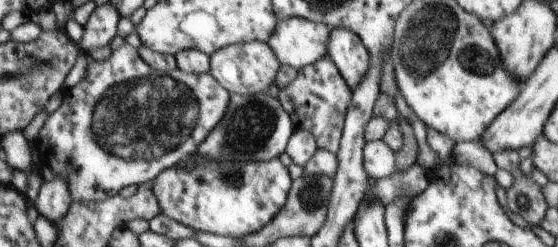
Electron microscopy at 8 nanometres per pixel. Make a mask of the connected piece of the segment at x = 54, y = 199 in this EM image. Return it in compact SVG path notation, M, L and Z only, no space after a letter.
M56 176L53 180L42 181L39 198L33 205L41 215L56 223L71 212L73 201L69 181Z

